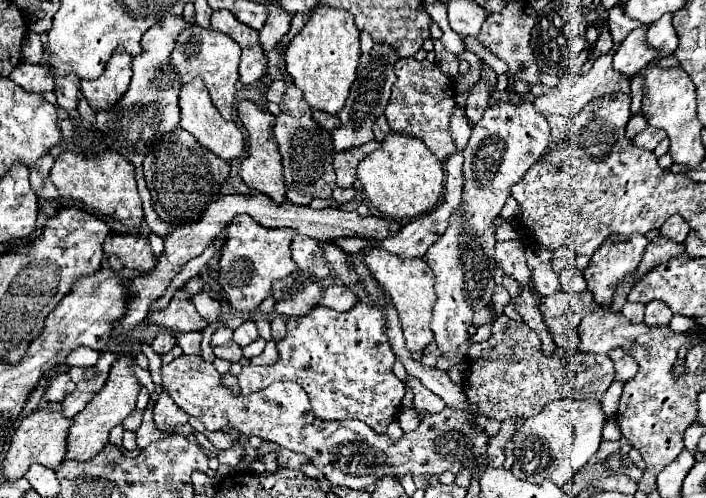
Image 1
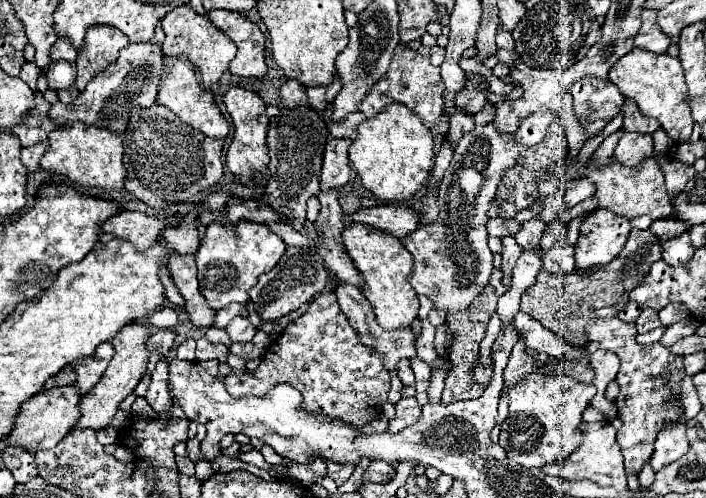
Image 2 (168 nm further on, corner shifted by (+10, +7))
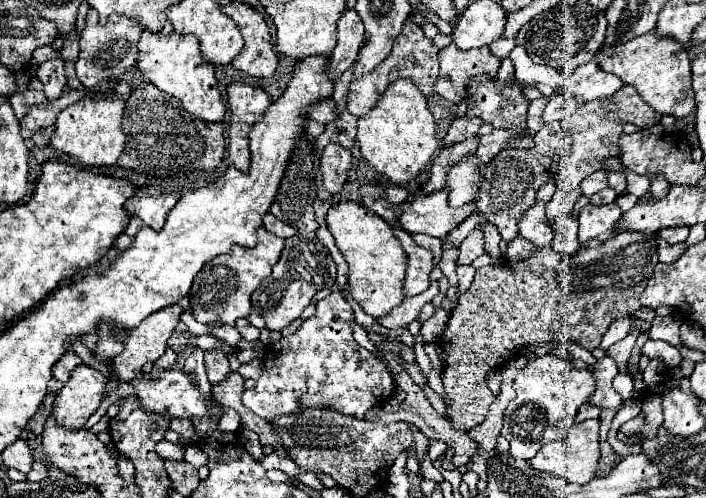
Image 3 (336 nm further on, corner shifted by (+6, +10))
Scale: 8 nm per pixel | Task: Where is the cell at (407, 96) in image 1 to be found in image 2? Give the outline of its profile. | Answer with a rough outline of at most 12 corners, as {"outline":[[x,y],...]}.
{"outline":[[400,43],[358,105],[402,103],[428,129],[444,117],[440,67]]}

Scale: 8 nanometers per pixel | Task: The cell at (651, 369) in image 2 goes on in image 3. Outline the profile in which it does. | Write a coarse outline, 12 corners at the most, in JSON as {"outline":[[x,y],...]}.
{"outline":[[638,330],[608,348],[620,372],[628,372],[626,362],[634,348]]}

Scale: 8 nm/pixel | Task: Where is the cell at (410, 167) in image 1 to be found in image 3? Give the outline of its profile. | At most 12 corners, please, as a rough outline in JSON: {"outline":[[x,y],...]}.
{"outline":[[408,78],[358,118],[368,164],[400,186],[438,148],[428,102]]}

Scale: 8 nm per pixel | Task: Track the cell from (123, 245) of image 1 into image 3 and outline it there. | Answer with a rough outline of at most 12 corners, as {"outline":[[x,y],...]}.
{"outline":[[180,192],[134,194],[124,208],[154,230],[162,230]]}

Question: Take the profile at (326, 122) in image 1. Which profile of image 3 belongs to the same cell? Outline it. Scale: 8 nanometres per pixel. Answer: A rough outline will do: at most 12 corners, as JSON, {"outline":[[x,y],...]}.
{"outline":[[356,8],[338,20],[338,44],[330,56],[332,80],[350,68],[364,38]]}

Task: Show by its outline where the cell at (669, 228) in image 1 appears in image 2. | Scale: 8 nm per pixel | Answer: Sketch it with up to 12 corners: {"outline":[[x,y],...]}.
{"outline":[[656,219],[650,231],[668,241],[674,235],[688,231],[688,223],[678,219]]}

